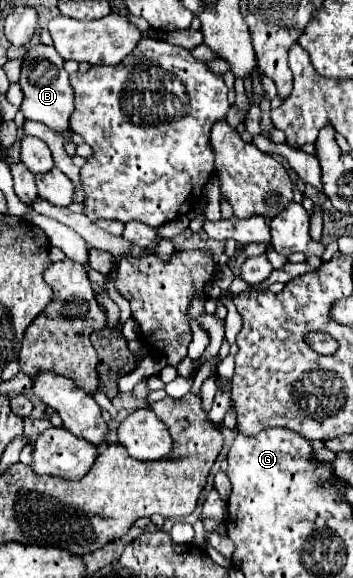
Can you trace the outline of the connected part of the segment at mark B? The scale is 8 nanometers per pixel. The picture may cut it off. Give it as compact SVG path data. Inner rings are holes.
M40 43L28 49L22 65L20 85L24 91L20 111L24 113L26 119L44 123L48 129L56 133L64 133L70 129L70 117L74 113L74 89L68 81L68 73L64 71L64 59L56 53L54 47Z

